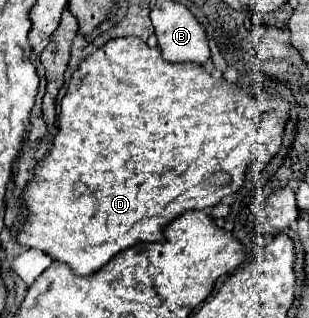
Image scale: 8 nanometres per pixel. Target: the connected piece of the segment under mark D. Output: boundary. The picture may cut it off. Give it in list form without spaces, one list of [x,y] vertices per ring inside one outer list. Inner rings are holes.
[[[114,38],[106,42],[102,48],[98,48],[94,54],[90,54],[80,68],[72,74],[70,86],[66,90],[66,96],[62,98],[62,112],[60,112],[60,126],[58,134],[54,138],[54,148],[46,156],[46,160],[36,168],[34,178],[30,180],[24,200],[28,204],[28,222],[18,232],[18,242],[26,244],[28,248],[40,248],[46,254],[50,254],[54,260],[66,262],[76,274],[88,276],[100,270],[112,256],[116,256],[120,250],[130,248],[138,242],[154,242],[164,240],[164,228],[186,210],[204,210],[216,206],[224,196],[238,192],[246,176],[250,172],[250,166],[254,168],[266,168],[270,160],[278,154],[284,138],[284,130],[290,118],[290,104],[276,96],[270,90],[260,90],[258,94],[252,94],[244,90],[240,84],[228,82],[228,80],[216,80],[204,66],[194,66],[194,62],[180,62],[172,64],[166,62],[160,54],[160,50],[154,46],[148,46],[140,38]],[[222,178],[230,178],[226,183]]]

